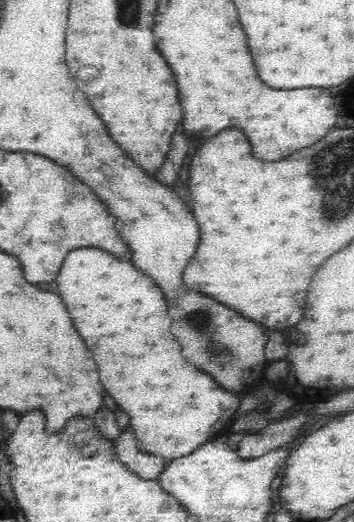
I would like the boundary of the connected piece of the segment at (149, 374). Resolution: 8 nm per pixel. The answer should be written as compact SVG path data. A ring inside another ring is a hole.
M96 248L74 250L66 256L56 282L60 282L58 284L60 296L68 306L76 330L80 332L90 352L94 354L104 388L130 414L130 424L134 426L138 440L154 444L154 446L140 446L142 452L169 461L172 458L194 453L198 444L202 445L202 442L215 439L222 432L230 430L232 416L240 404L241 396L220 390L208 374L198 372L192 364L188 364L188 360L182 356L180 344L170 336L170 328L160 328L160 316L134 316L134 314L162 314L164 300L160 288L154 286L148 276L140 274L132 266L132 262L120 262L118 258L112 258L112 254L104 254L104 250ZM174 436L186 440L180 440L180 446L164 446Z

